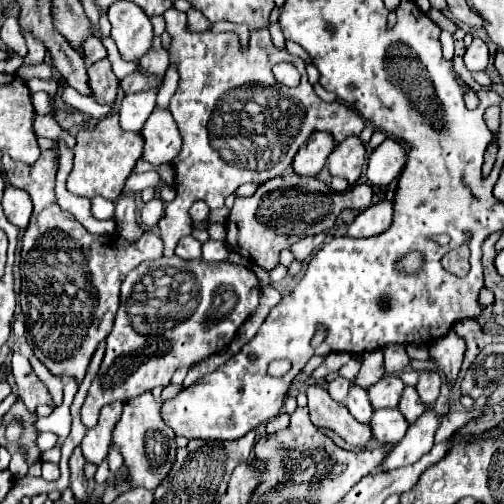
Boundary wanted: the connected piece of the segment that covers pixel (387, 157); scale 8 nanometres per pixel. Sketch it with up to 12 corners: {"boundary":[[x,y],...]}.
{"boundary":[[387,138],[371,152],[367,178],[385,188],[407,162],[405,148]]}

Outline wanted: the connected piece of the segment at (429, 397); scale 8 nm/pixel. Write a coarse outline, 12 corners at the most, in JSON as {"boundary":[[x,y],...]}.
{"boundary":[[423,370],[417,392],[425,406],[439,398],[441,376]]}

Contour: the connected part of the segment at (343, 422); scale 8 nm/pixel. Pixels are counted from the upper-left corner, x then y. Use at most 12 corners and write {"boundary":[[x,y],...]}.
{"boundary":[[321,386],[307,388],[311,422],[361,448],[371,440],[345,404]]}

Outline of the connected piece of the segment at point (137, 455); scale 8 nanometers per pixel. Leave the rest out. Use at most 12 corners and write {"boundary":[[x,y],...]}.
{"boundary":[[143,392],[123,404],[113,442],[133,486],[153,490],[175,462],[175,432]]}

